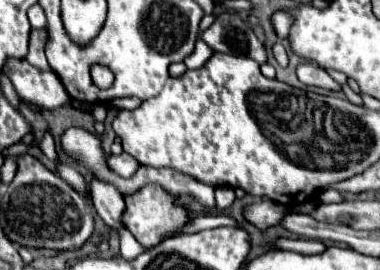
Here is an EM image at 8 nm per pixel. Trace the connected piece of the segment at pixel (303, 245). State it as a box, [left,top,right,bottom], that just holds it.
[273,239,325,253]

